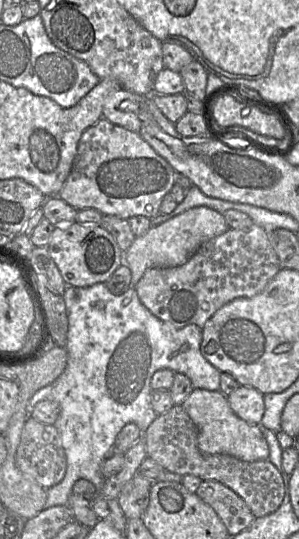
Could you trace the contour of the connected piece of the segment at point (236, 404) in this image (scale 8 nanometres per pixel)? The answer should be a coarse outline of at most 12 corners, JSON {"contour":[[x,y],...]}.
{"contour":[[240,385],[227,396],[233,412],[260,425],[264,395]]}

